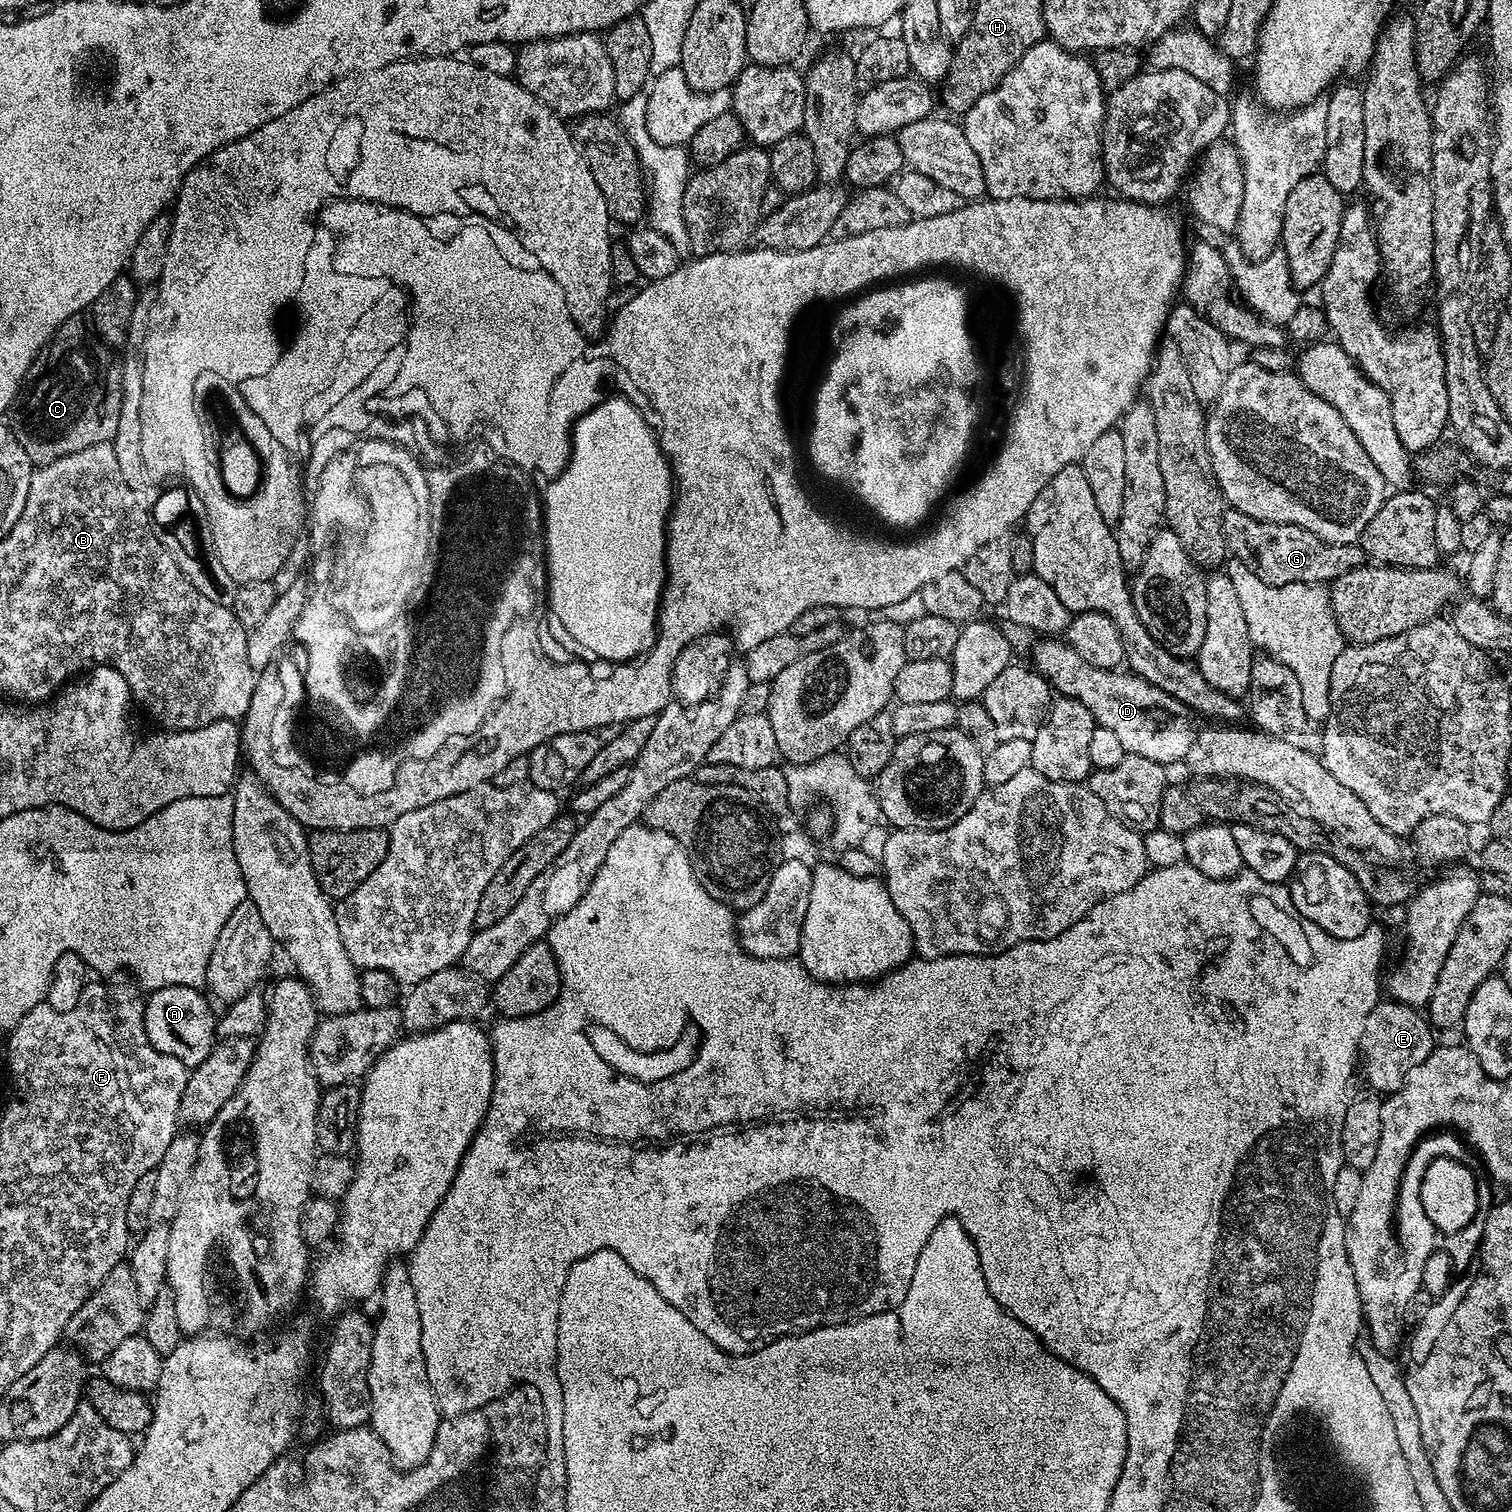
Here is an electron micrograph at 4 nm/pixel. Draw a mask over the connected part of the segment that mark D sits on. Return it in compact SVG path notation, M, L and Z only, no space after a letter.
M1060 638L1041 639L1032 648L1030 659L1032 659L1030 660L1031 667L1035 668L1037 674L1044 677L1059 695L1069 696L1082 702L1082 706L1086 706L1086 710L1090 710L1090 714L1094 714L1097 725L1106 727L1107 730L1115 733L1128 754L1142 755L1143 758L1153 759L1154 762L1165 766L1172 766L1179 760L1187 761L1189 759L1198 732L1197 729L1192 729L1191 718L1193 719L1193 717L1190 715L1190 709L1182 702L1178 702L1178 698L1170 698L1170 694L1166 694L1166 690L1158 690L1158 686L1146 682L1131 670L1090 666L1090 662L1086 662L1086 658L1082 658L1082 654L1078 654L1072 649L1071 644Z

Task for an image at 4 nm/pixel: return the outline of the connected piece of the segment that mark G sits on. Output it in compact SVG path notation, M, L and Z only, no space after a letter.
M1235 510L1224 513L1224 542L1227 551L1235 559L1241 560L1250 571L1258 574L1258 578L1262 578L1262 582L1270 586L1324 586L1342 574L1355 568L1363 568L1366 564L1366 557L1359 543L1331 544L1302 526L1262 522L1258 518L1250 518Z

